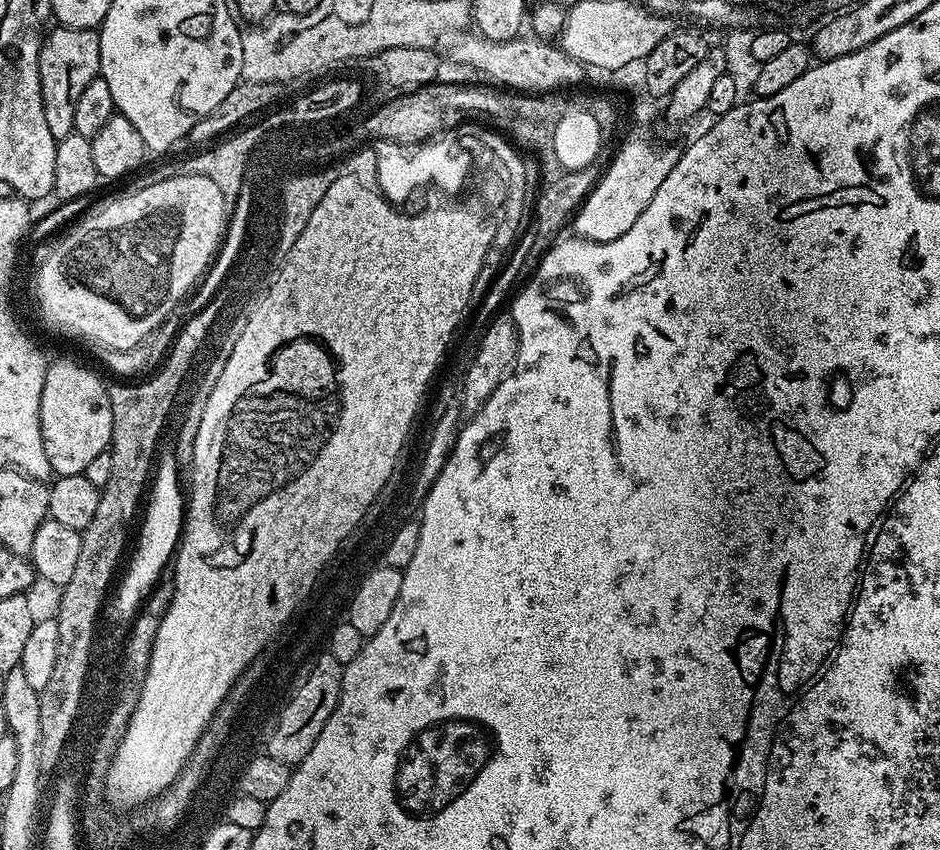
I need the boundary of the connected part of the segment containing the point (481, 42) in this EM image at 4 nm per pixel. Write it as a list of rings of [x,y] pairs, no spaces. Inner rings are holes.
[[[465,35],[459,39],[452,50],[453,58],[460,64],[466,64],[474,68],[491,70],[508,70],[506,78],[512,80],[512,85],[518,84],[518,92],[527,94],[549,93],[558,86],[569,84],[570,86],[579,85],[578,68],[576,63],[567,56],[564,50],[550,47],[549,43],[534,38],[517,38],[502,43],[495,43],[479,35]]]

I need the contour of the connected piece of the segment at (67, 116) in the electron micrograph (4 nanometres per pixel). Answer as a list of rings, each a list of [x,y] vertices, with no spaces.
[[[56,26],[43,37],[40,46],[40,93],[46,114],[46,126],[59,142],[72,133],[74,106],[82,98],[82,90],[100,75],[100,38],[91,28]]]

